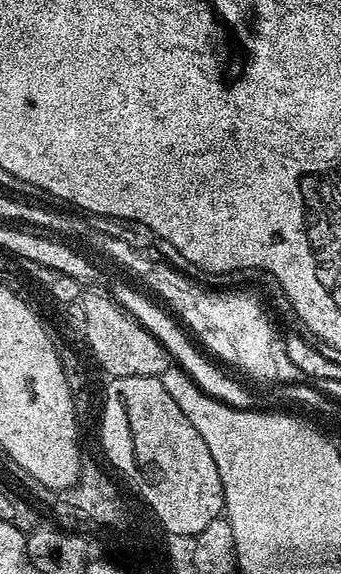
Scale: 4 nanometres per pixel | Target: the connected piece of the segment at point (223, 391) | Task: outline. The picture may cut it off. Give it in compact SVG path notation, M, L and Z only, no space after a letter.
M123 282L117 283L115 290L113 289L115 301L122 304L150 334L158 339L176 365L190 375L204 394L239 409L259 409L259 398L255 390L247 390L229 375L219 370L215 366L217 364L206 353L203 355L195 348L196 343L181 326L180 328L177 326L179 325L178 321L162 305L153 301L146 293L143 294Z

